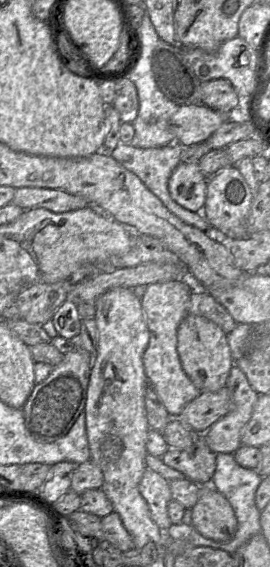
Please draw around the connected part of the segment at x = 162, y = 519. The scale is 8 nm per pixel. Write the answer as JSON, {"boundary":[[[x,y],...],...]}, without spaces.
{"boundary":[[[146,468],[139,491],[148,504],[152,520],[161,530],[167,531],[172,525],[167,510],[172,500],[169,481],[152,469]]]}

